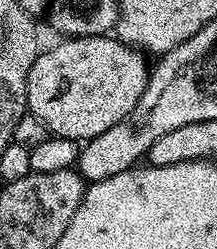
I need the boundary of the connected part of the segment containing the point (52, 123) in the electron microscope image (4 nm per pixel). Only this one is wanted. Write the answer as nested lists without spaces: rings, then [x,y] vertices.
[[[114,36],[64,37],[56,46],[48,50],[46,47],[33,60],[33,68],[29,68],[27,73],[27,109],[41,120],[41,124],[45,124],[48,135],[80,144],[88,142],[113,128],[117,120],[125,120],[125,116],[137,108],[137,100],[141,100],[141,92],[145,92],[149,77],[149,62],[147,66],[146,60],[144,51],[127,46]]]

